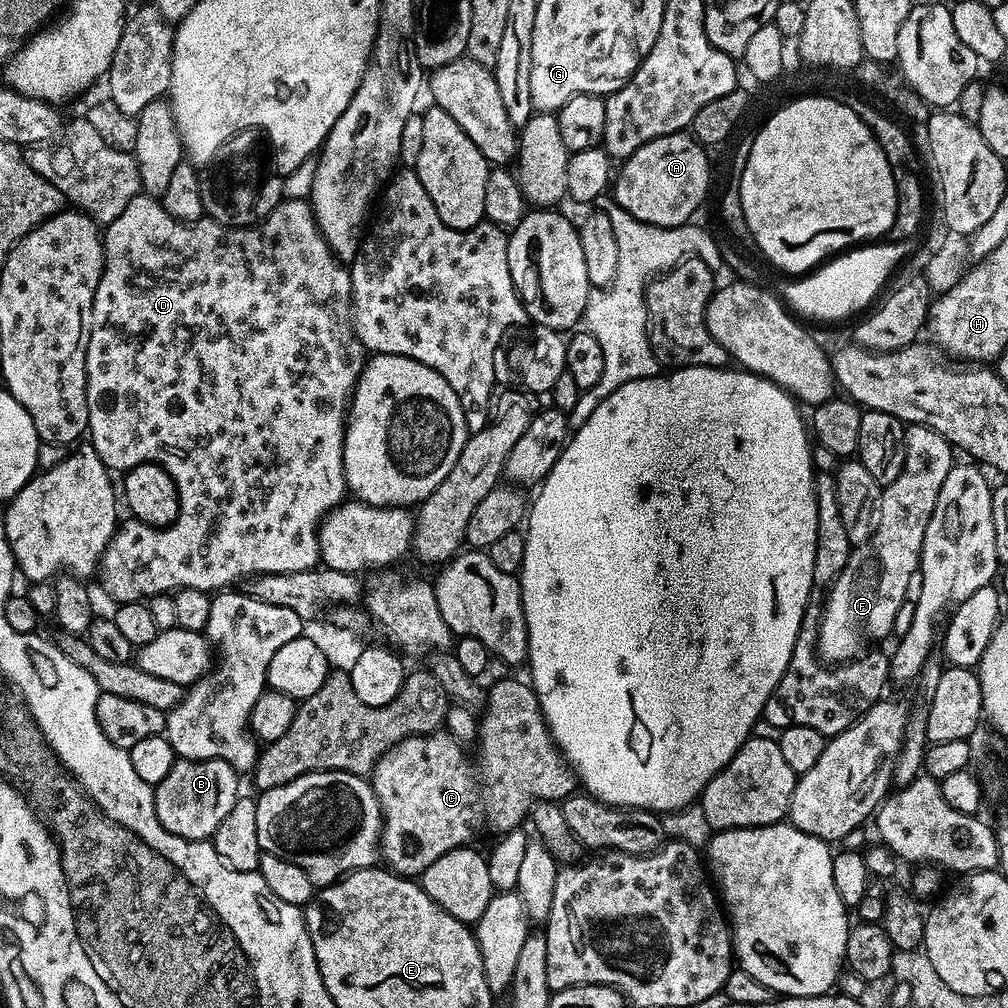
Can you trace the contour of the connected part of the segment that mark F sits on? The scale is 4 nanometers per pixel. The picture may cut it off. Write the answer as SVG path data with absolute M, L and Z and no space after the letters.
M924 424L907 425L904 445L906 458L902 474L898 474L894 482L883 485L871 538L853 547L842 574L838 574L826 593L816 634L816 646L825 661L854 660L865 651L867 640L891 637L894 614L906 603L904 595L908 587L911 584L913 587L926 522L930 522L930 514L934 514L938 490L942 490L942 482L946 482L946 474L952 469L954 449L942 434Z

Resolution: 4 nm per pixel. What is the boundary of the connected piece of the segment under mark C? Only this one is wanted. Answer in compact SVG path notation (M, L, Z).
M441 730L426 736L411 736L396 744L377 762L370 773L372 789L384 813L384 828L380 831L380 856L383 863L398 876L419 878L426 866L442 854L463 848L476 832L480 820L480 796L472 781L472 772L464 761L461 741Z

